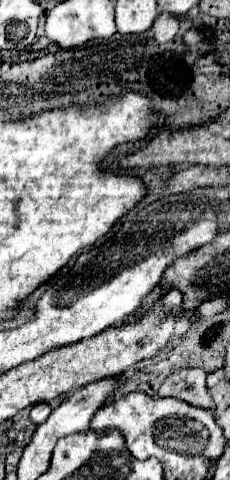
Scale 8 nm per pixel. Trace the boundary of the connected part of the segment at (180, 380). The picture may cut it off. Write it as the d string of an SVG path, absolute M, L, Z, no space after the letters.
M203 369L173 371L159 387L159 397L175 397L195 407L211 407L211 395L205 387L207 373Z

